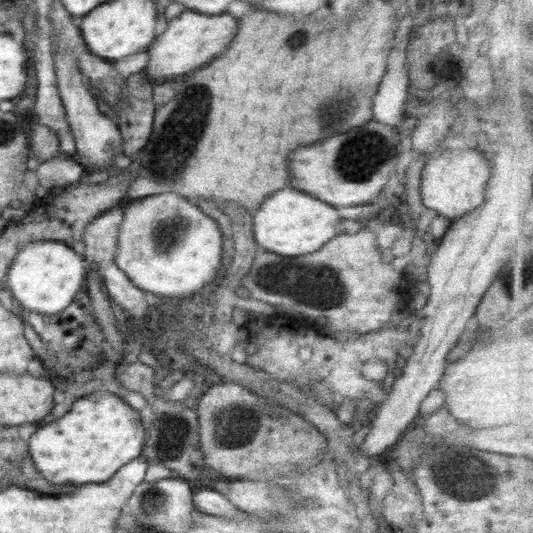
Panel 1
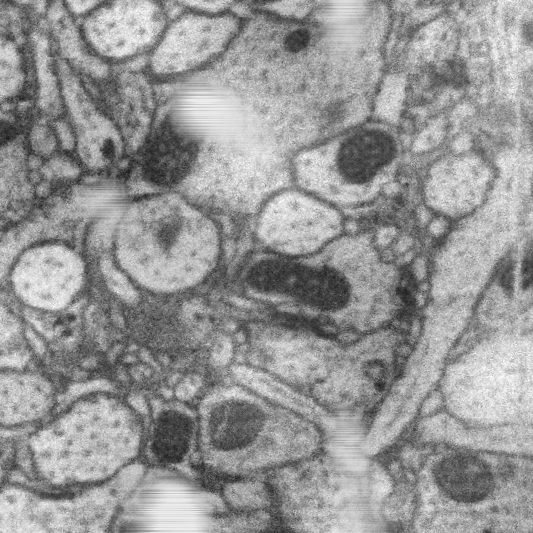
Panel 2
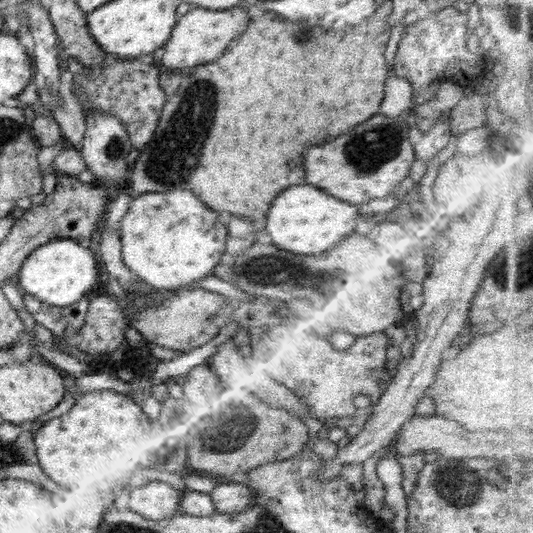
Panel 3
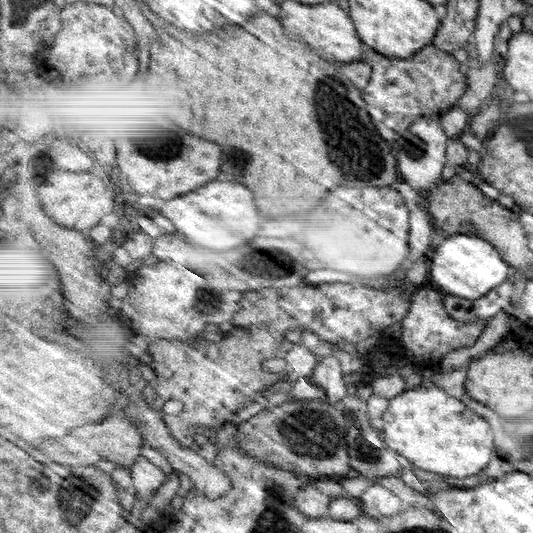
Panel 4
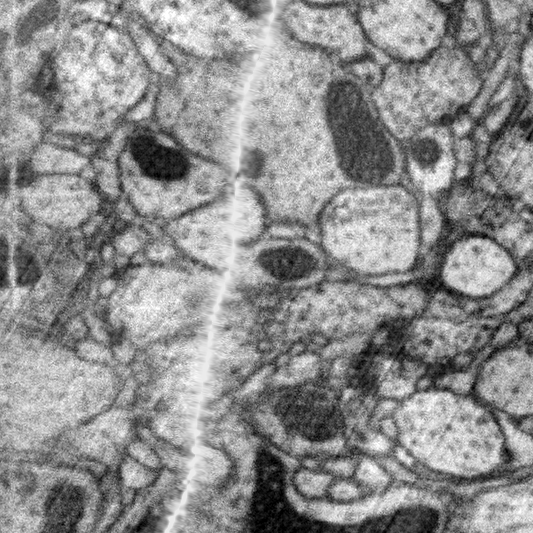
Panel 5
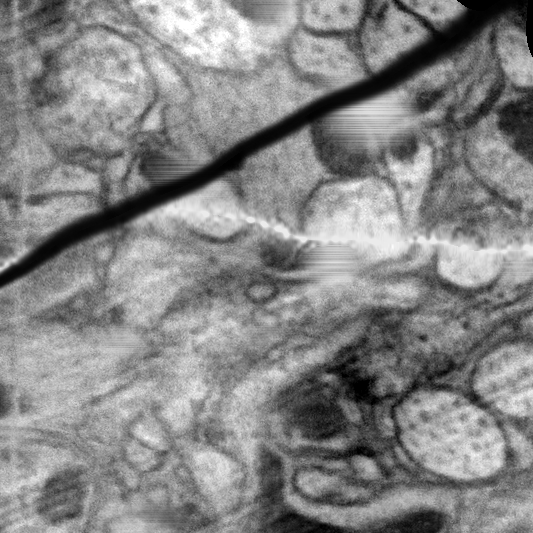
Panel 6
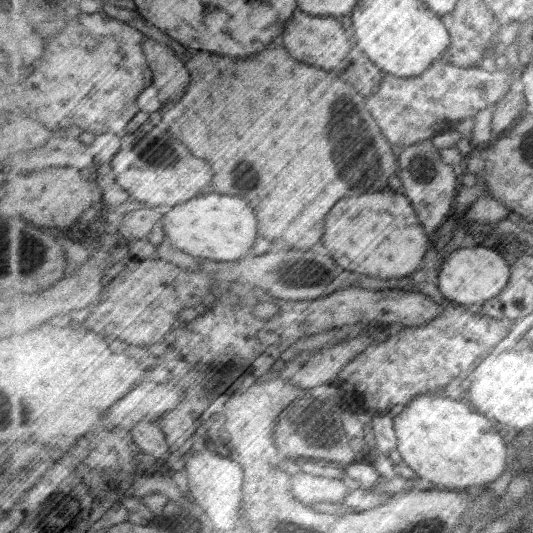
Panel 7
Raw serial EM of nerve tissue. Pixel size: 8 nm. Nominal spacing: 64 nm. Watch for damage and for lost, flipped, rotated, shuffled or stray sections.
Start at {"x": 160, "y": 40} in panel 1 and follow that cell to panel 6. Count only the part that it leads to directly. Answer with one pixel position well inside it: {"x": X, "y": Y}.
{"x": 332, "y": 60}

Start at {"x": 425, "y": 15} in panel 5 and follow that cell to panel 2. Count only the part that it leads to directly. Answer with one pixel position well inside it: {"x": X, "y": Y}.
{"x": 127, "y": 25}

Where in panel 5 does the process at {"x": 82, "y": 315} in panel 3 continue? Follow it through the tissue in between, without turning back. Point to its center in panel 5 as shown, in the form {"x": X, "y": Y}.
{"x": 514, "y": 293}

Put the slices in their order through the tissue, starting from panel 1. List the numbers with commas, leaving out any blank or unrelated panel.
1, 2, 3, 4, 5, 6, 7

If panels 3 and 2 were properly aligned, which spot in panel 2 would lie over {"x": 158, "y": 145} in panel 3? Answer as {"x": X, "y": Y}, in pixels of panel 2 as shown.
{"x": 152, "y": 149}

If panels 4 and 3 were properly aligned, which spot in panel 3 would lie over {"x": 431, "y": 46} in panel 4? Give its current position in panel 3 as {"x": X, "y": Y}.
{"x": 98, "y": 52}

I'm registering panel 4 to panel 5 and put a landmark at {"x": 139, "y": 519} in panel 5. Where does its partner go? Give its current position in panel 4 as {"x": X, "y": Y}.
{"x": 150, "y": 519}

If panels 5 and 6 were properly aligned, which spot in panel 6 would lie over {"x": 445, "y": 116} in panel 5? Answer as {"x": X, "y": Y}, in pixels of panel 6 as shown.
{"x": 421, "y": 102}

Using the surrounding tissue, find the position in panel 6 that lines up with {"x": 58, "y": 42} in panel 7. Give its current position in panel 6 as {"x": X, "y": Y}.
{"x": 60, "y": 57}

